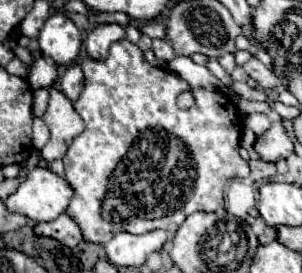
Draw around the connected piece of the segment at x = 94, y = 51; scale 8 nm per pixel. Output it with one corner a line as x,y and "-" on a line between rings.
111,23
111,25
97,25
89,31
87,39
85,39
85,49
87,49
87,55
91,59
105,59
105,55
109,55
109,47
111,43
119,41
119,39
125,39
125,29
117,23

